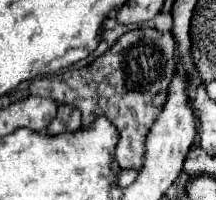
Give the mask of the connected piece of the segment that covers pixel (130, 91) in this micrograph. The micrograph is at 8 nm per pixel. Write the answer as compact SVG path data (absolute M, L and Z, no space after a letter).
M138 27L138 29L126 31L102 57L98 57L88 67L42 77L30 85L30 91L32 95L50 97L56 103L68 103L68 105L78 107L82 111L82 125L92 123L98 115L106 115L120 131L120 141L116 145L116 161L120 163L122 169L140 169L146 137L150 133L150 127L158 119L162 105L166 103L168 85L176 73L176 65L178 65L178 59L176 59L176 43L174 43L172 33L158 31L154 27Z

